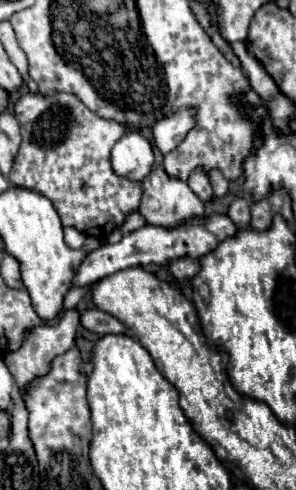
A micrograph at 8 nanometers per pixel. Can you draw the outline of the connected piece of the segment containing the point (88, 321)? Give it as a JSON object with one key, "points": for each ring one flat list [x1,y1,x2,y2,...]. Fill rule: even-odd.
{"points":[[86,309,82,315,80,315,80,323,84,325,84,329,92,331,92,333,98,333,98,335,108,335,108,333,126,333,126,335,132,335,130,329,124,327,122,321,118,321,116,317,100,311,100,309]]}

